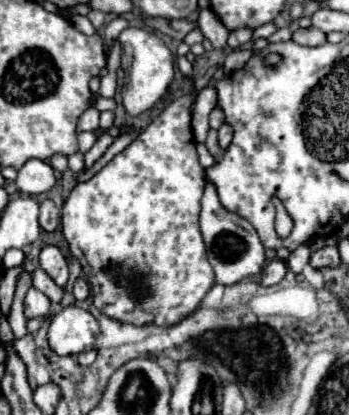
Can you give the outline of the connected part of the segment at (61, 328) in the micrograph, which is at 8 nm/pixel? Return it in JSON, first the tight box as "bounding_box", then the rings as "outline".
{"bounding_box":[47,306,101,356],"outline":[[[67,306],[53,316],[47,340],[59,356],[77,356],[85,350],[97,348],[97,334],[101,334],[99,322],[87,310]]]}

